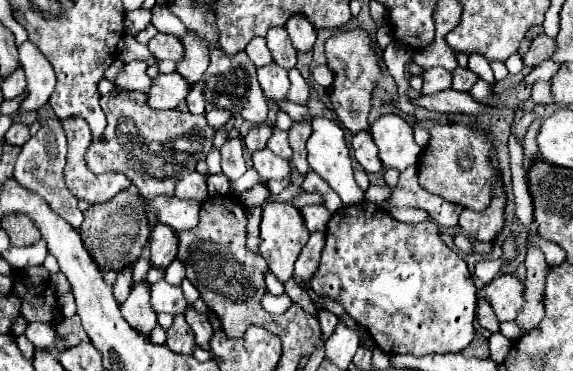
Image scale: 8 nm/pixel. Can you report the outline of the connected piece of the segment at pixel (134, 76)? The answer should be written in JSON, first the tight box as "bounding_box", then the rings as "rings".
{"bounding_box":[115,60,153,92],"rings":[[[135,60],[129,62],[125,66],[125,72],[119,74],[119,78],[115,80],[115,86],[121,90],[139,90],[139,92],[149,92],[149,88],[153,86],[153,78],[147,74],[147,62],[143,60]]]}

